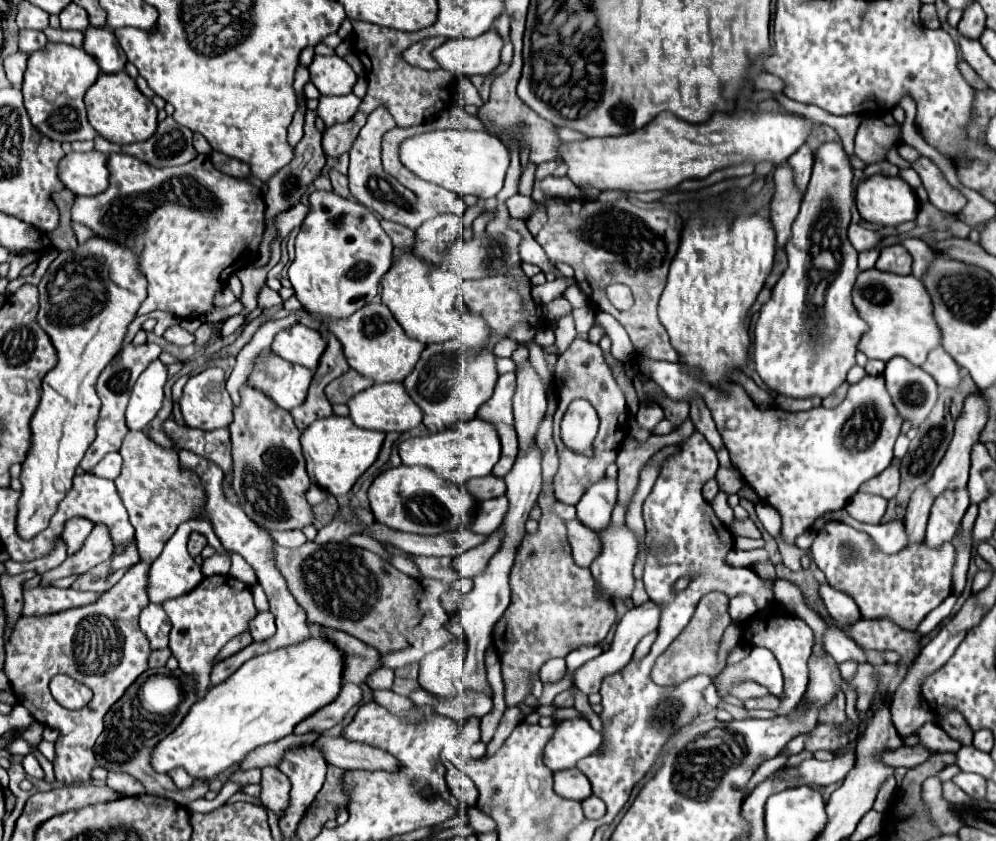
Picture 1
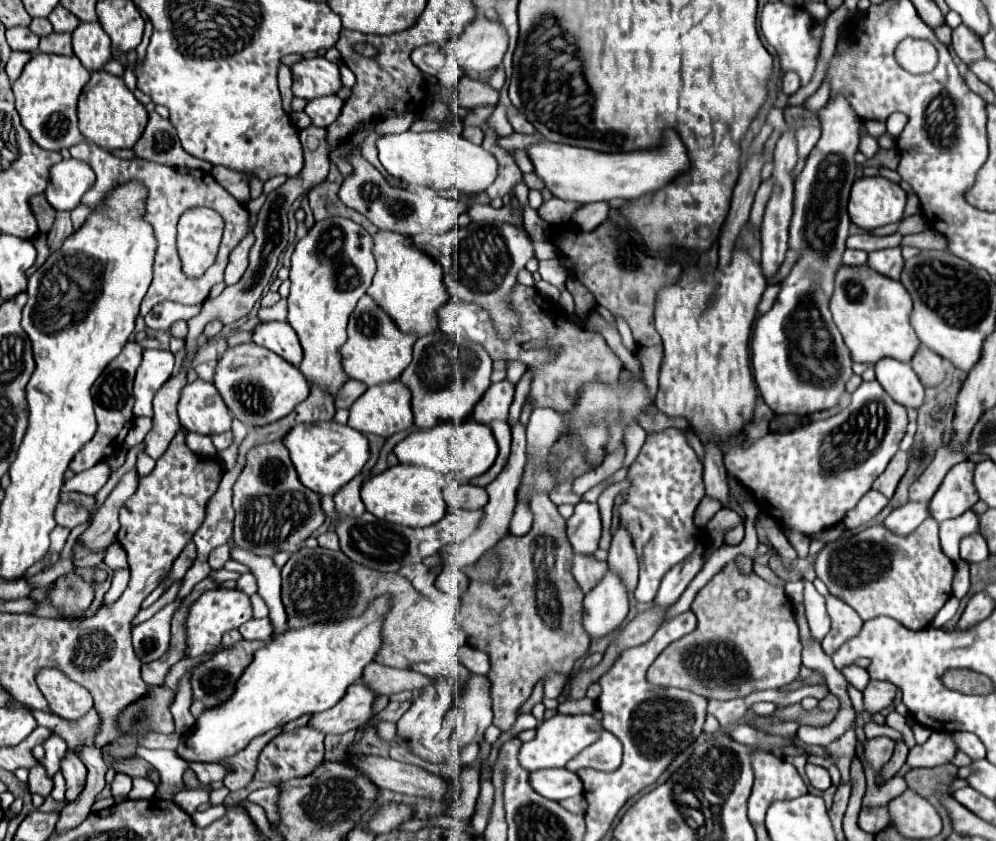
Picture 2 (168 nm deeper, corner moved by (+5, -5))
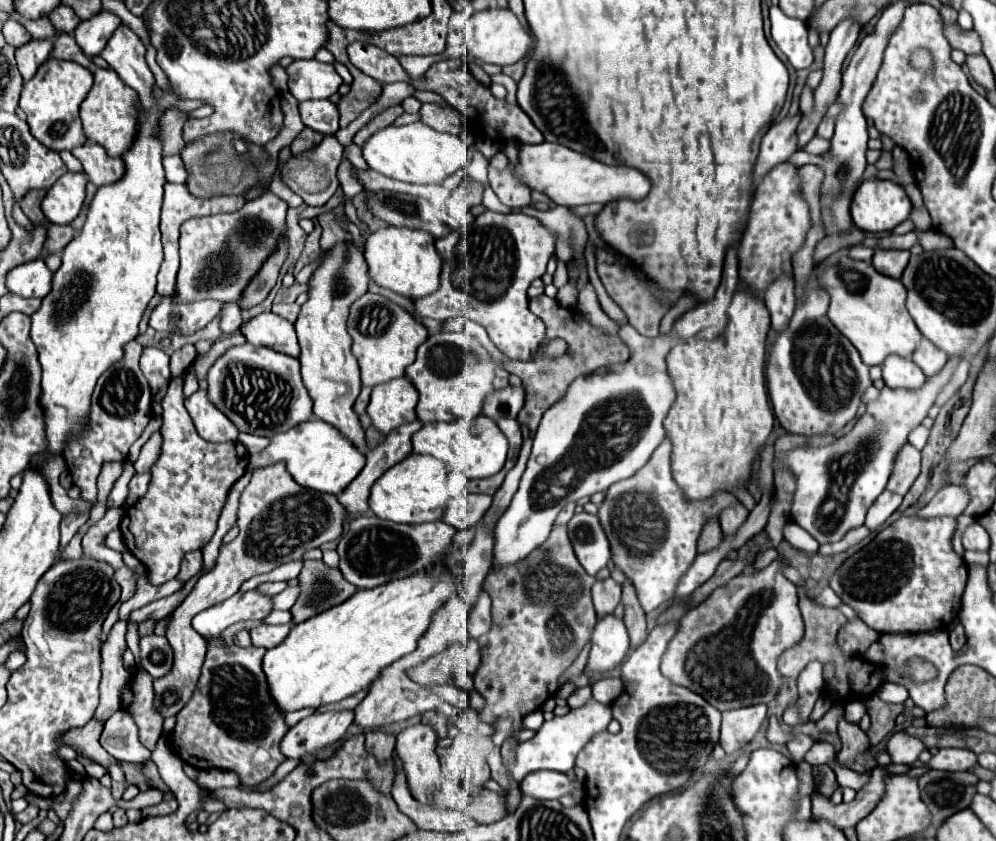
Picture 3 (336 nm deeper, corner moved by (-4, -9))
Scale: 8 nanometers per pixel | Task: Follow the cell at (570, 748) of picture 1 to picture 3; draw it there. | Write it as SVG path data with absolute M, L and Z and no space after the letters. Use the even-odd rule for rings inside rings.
M589 699L583 707L571 709L563 717L553 717L551 721L545 721L541 725L541 729L535 733L533 739L517 745L515 757L507 765L513 781L519 783L527 773L533 773L533 771L539 771L539 769L553 769L553 771L559 771L559 773L571 771L573 765L575 765L577 753L585 747L585 743L595 733L605 731L611 719L613 719L611 717L611 705L603 705L603 703L595 701L595 699Z

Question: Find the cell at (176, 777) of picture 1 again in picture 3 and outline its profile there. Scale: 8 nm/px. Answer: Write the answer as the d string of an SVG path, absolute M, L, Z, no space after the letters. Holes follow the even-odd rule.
M119 709L104 724L101 747L115 759L139 763L149 757L149 751L141 745L138 728L129 714Z

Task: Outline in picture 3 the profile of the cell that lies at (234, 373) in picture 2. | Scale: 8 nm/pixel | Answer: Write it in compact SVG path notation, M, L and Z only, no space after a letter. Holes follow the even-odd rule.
M251 343L229 347L207 373L209 401L243 433L273 437L313 417L311 399L301 381L299 361Z

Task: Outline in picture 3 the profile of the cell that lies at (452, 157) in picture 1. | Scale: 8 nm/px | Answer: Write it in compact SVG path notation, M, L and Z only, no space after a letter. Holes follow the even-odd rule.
M425 123L409 125L387 125L375 131L361 147L363 159L369 169L407 183L441 183L445 177L453 175L461 167L469 167L471 153L469 147L451 133L439 133Z

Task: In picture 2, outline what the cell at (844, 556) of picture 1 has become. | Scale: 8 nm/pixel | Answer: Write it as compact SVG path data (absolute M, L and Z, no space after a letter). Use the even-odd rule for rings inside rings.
M930 517L908 537L896 537L894 533L888 533L884 525L868 527L848 539L838 539L832 543L826 543L822 551L816 557L814 563L816 577L822 579L832 595L846 601L864 621L886 615L896 621L900 621L906 629L920 631L930 625L934 615L944 607L944 603L952 595L952 577L954 577L954 563L944 555L938 539L938 525Z

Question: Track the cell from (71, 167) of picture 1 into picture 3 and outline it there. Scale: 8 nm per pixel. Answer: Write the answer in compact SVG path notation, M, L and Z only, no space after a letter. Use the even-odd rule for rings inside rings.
M65 173L59 177L41 201L41 211L49 223L69 225L79 215L85 201L85 183L87 179L83 173Z

